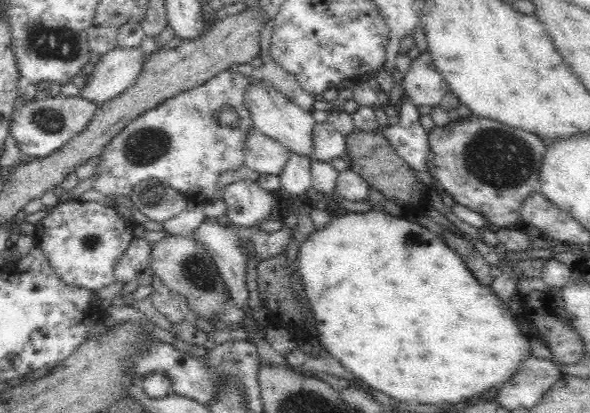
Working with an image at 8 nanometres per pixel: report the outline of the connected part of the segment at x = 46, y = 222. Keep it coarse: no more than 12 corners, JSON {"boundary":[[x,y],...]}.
{"boundary":[[59,201],[36,247],[61,283],[97,292],[135,239],[134,222]]}

